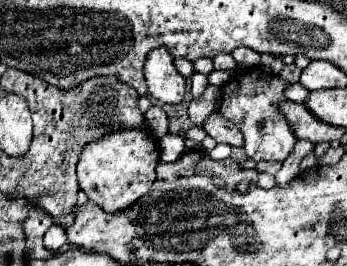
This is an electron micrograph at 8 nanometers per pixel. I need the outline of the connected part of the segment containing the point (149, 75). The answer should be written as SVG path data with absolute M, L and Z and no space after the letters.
M162 45L152 49L146 55L144 63L144 79L148 85L148 93L160 103L180 103L186 91L186 79L178 73L174 65L174 57Z

